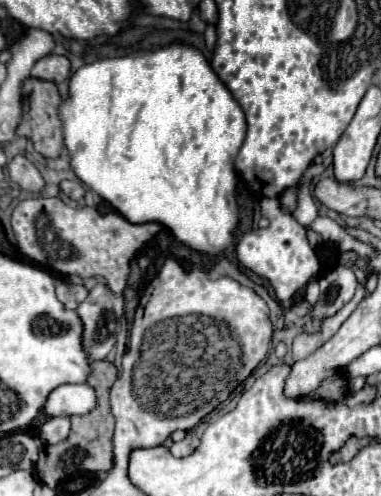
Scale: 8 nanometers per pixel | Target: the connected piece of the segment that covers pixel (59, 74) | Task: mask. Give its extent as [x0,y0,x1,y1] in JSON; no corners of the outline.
[31,55,71,83]

